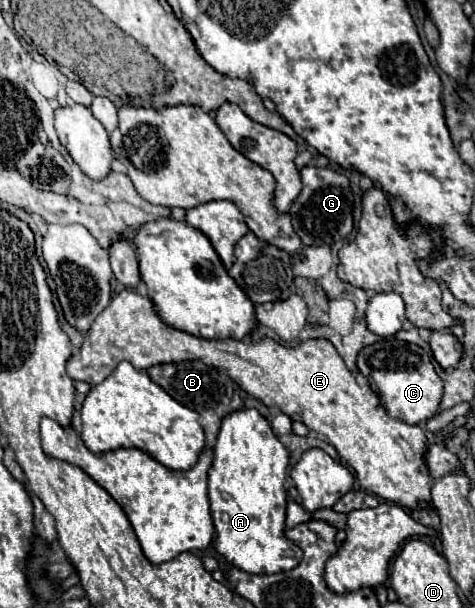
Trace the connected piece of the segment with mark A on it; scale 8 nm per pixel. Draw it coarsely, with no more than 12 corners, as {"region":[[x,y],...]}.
{"region":[[254,408],[222,420],[208,470],[216,552],[298,566],[288,450]]}

